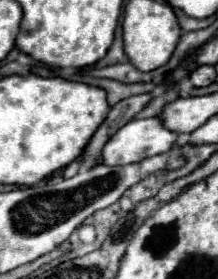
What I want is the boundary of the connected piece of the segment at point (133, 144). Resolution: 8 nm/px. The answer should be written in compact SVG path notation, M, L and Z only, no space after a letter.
M160 118L130 120L104 144L102 164L126 166L160 152L168 152L176 136L176 132L162 126Z

